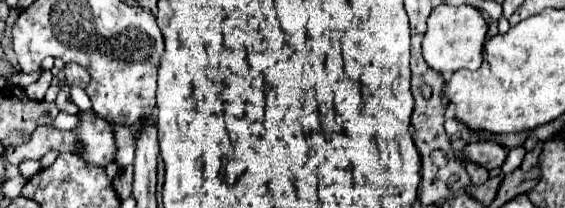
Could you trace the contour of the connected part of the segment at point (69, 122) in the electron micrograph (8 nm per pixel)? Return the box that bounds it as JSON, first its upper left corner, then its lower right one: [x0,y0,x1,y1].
[52,112,78,130]

